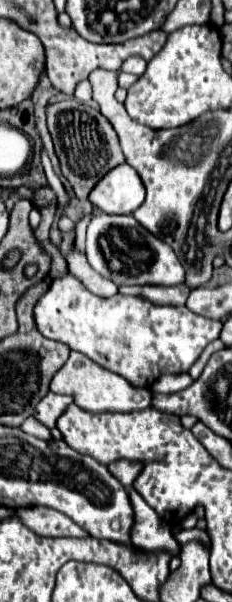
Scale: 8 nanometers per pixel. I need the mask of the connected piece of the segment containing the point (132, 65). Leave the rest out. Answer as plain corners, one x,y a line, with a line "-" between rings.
133,56
133,58
129,58
129,60
125,60
125,64
123,64
123,72
129,72
129,74
143,74
145,72
145,66
147,66
147,62
145,60
141,60
139,56

